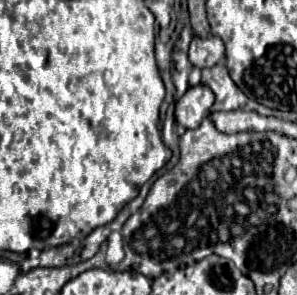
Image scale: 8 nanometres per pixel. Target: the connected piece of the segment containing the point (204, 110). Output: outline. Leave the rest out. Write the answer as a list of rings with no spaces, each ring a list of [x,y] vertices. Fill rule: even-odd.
[[[192,86],[188,92],[176,102],[176,122],[184,128],[198,128],[200,122],[208,116],[214,104],[214,94],[208,86]]]

